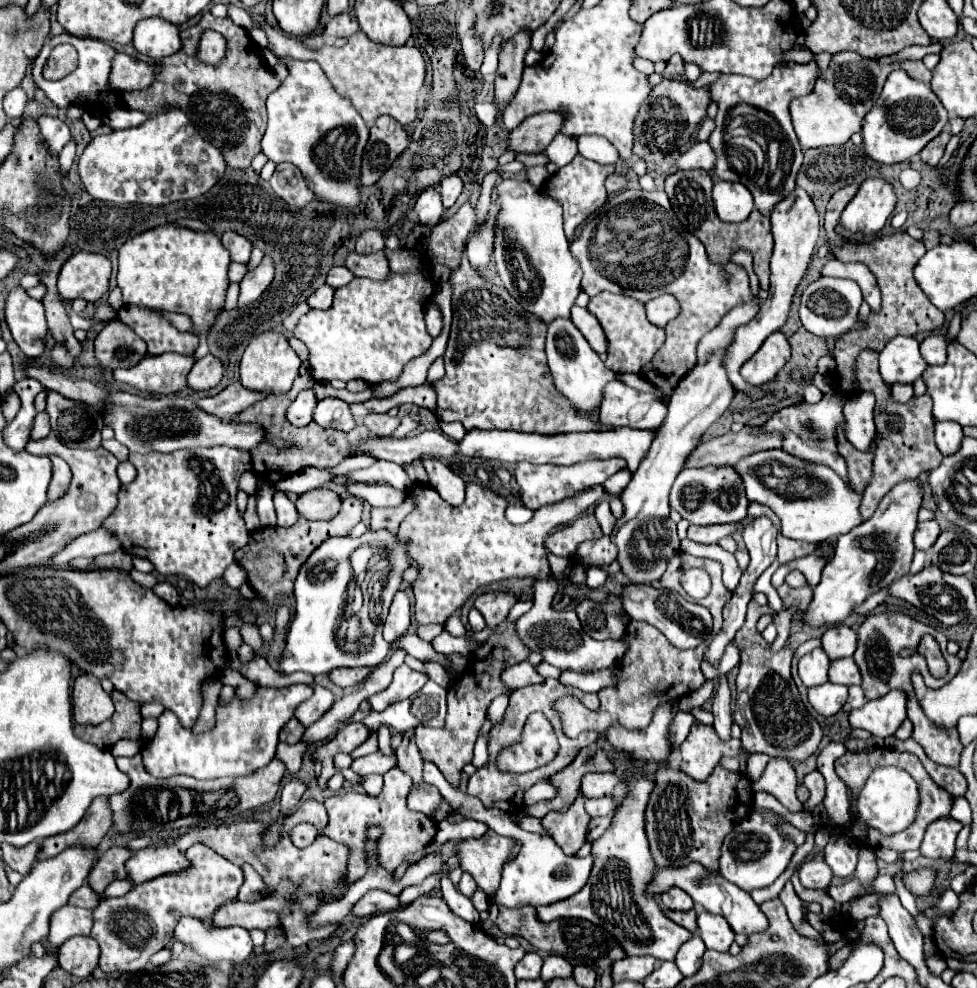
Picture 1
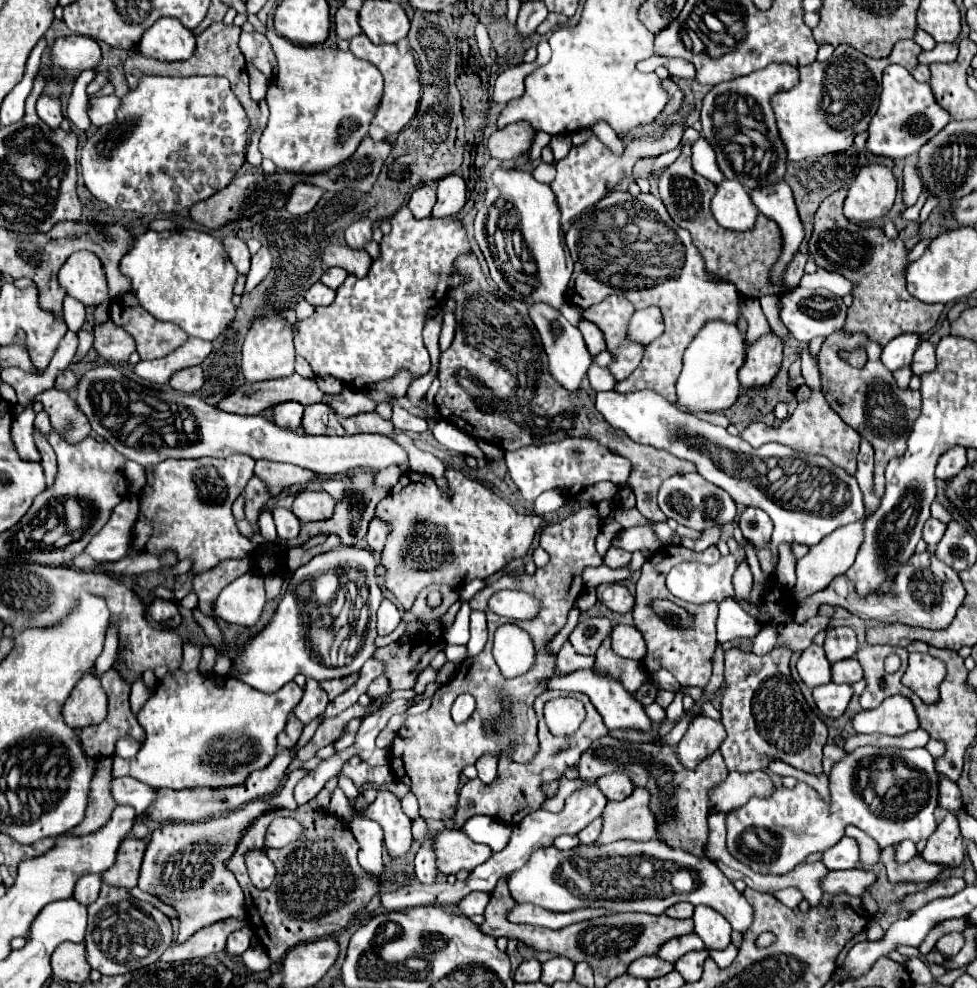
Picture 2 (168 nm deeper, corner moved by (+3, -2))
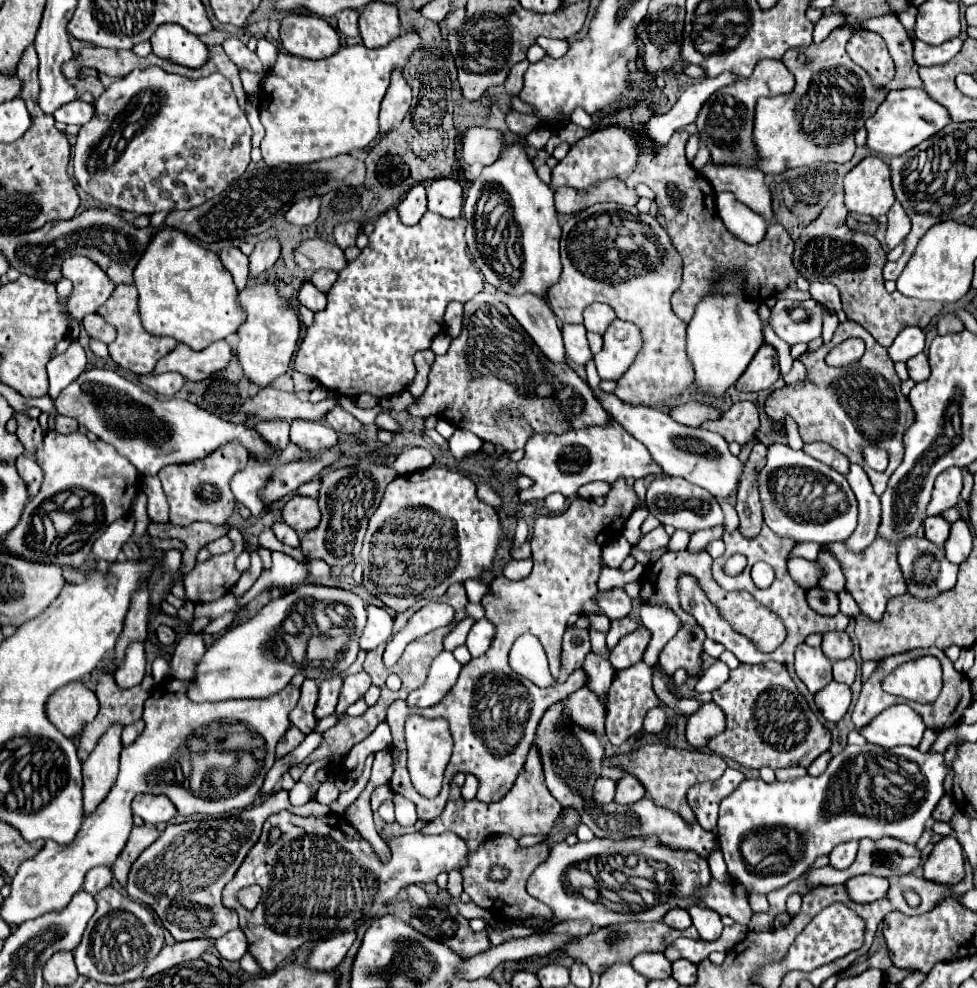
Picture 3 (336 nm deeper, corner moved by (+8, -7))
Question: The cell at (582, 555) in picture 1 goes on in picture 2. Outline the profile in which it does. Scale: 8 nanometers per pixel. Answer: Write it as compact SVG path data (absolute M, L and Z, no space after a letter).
M609 548L609 552L605 554L605 564L609 568L621 568L621 566L627 566L631 560L631 554L625 552L625 550L619 550L619 548Z

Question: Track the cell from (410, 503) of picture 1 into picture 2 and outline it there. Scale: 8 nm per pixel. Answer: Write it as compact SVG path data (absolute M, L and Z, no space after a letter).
M373 518L373 522L369 524L369 532L367 532L365 542L367 542L369 550L371 550L375 556L381 554L383 544L385 544L385 538L387 538L389 532L391 532L391 530L389 530L389 524L385 524L385 522L379 520L379 518Z

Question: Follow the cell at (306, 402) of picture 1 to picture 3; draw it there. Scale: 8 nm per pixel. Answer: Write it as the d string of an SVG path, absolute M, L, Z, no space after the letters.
M272 419L272 421L258 421L256 423L256 431L260 431L260 435L264 435L264 439L270 439L272 447L276 447L276 451L282 451L286 447L288 433L290 433L290 423L282 421L282 419Z

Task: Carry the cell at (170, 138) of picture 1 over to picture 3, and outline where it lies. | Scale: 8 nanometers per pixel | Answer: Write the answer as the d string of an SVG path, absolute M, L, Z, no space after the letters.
M136 69L112 83L96 101L96 117L86 123L74 145L74 177L96 201L136 215L158 211L194 209L222 193L236 181L250 163L252 129L238 107L228 79L220 73L188 79L162 69Z

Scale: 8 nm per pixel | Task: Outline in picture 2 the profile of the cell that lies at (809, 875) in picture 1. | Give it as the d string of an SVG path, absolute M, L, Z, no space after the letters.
M853 868L853 870L837 870L829 872L829 876L821 882L821 888L829 894L849 894L849 896L863 896L873 884L877 876L869 870Z

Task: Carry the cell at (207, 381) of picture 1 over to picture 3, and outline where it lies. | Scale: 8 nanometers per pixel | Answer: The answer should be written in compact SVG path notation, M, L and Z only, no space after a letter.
M164 373L164 375L142 375L140 381L154 389L158 395L174 397L186 383L186 379L180 373Z

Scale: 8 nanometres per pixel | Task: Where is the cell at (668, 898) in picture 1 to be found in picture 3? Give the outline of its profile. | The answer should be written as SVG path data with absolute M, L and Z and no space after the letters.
M670 909L664 917L664 923L672 929L688 929L692 925L690 915L686 909Z

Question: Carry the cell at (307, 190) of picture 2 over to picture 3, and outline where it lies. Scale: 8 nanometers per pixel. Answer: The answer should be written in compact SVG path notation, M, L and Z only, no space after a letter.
M306 197L288 209L286 219L294 225L310 225L318 217L318 211L320 211L320 197Z

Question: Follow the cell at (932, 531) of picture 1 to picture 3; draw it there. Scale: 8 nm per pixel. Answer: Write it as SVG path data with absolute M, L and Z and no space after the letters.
M926 517L924 535L928 541L932 541L936 545L944 545L944 541L950 535L950 523L944 521L942 517Z

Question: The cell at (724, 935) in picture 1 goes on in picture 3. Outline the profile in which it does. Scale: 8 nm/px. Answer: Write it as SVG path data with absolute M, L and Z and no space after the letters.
M692 905L692 907L688 907L688 913L692 917L692 925L700 933L700 939L714 941L714 939L720 937L720 933L722 933L722 921L720 921L720 915L716 911Z

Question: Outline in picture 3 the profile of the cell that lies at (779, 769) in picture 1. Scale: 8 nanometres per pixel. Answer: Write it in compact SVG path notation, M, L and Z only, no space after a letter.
M726 769L724 775L716 781L716 783L698 783L696 787L692 787L688 791L688 801L692 811L696 813L698 823L708 829L714 831L716 823L718 823L718 807L720 801L724 797L728 797L732 791L736 791L736 787L744 781L744 773L738 769Z

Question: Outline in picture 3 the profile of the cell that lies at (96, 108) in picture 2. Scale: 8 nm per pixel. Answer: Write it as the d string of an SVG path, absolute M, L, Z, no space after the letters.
M80 99L72 101L72 103L66 103L64 107L60 107L56 113L54 113L54 119L56 121L62 121L62 123L74 123L74 125L86 125L90 119L94 119L96 115L96 109L92 103L84 103Z

